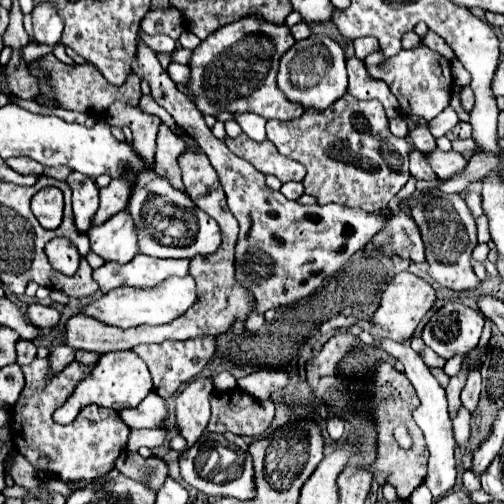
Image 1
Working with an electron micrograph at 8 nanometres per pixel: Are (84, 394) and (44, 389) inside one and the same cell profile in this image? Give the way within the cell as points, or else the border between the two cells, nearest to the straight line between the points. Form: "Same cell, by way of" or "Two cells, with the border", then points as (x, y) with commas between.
Two cells, with the border (91, 368), (88, 376), (80, 380), (79, 384), (76, 384), (76, 389), (72, 392), (72, 395), (67, 397), (66, 403), (53, 413), (53, 418)

